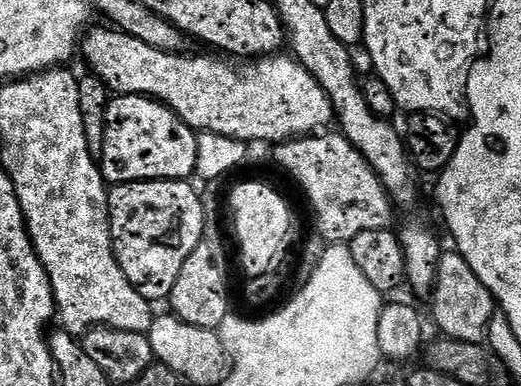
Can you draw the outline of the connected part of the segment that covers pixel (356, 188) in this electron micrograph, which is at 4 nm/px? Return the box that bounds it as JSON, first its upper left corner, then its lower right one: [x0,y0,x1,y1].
[274,132,392,243]

